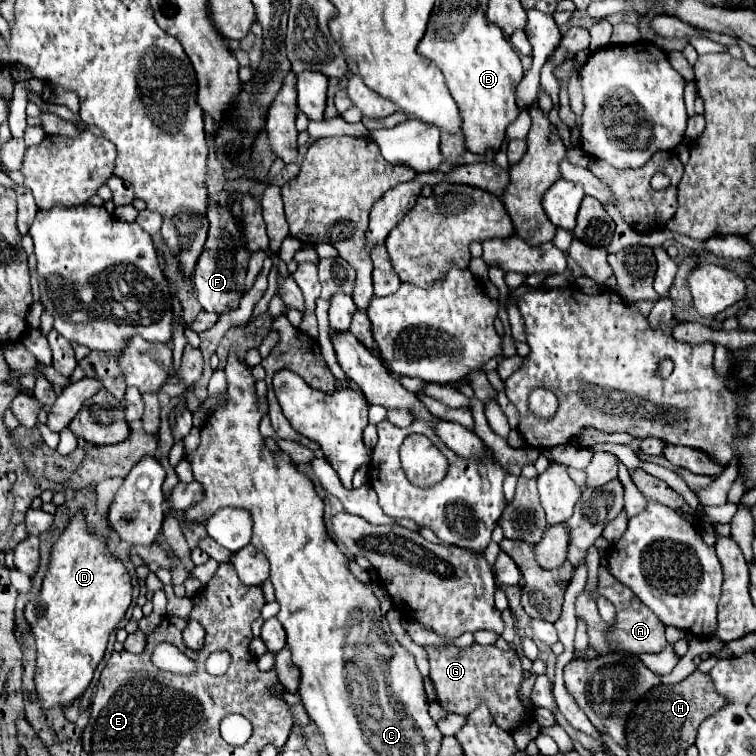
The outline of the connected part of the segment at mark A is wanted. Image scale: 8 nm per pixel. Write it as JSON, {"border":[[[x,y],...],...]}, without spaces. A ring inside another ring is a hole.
{"border":[[[599,568],[599,586],[595,596],[589,596],[587,592],[581,592],[577,596],[577,616],[581,616],[587,622],[587,630],[589,630],[589,646],[593,646],[601,656],[615,652],[615,650],[627,650],[635,656],[643,654],[643,652],[663,652],[667,648],[667,640],[665,640],[665,624],[641,602],[637,600],[637,596],[631,592],[631,588],[623,586],[617,578],[613,578],[609,574],[607,568]],[[597,596],[605,596],[607,600],[611,600],[617,608],[617,624],[615,628],[611,628],[609,634],[605,634],[605,622],[601,620],[599,612],[597,612]]]}

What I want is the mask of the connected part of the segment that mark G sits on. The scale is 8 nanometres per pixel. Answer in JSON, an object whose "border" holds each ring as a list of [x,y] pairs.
{"border":[[[471,644],[467,648],[427,648],[431,664],[431,680],[437,688],[437,700],[447,712],[469,714],[479,704],[485,704],[491,710],[497,726],[503,730],[515,730],[521,724],[533,720],[533,714],[521,704],[517,688],[523,680],[521,662],[515,652],[499,650],[495,646]]]}

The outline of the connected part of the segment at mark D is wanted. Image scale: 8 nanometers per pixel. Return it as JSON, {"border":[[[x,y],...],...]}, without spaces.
{"border":[[[83,512],[75,514],[53,546],[51,566],[39,596],[25,608],[25,618],[37,640],[35,684],[43,708],[71,704],[87,690],[111,632],[133,600],[131,594],[127,568],[109,552],[105,536],[89,532]]]}

